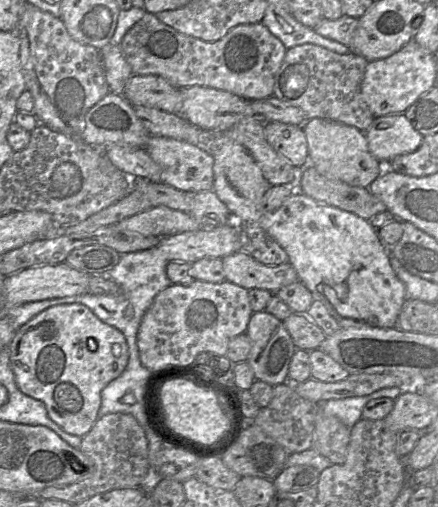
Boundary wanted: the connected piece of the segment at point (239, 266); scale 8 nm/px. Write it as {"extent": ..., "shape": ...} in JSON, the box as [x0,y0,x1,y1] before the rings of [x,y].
{"extent":[222,251,299,293],"shape":[[[243,251],[222,258],[225,280],[245,289],[259,288],[275,293],[299,281],[293,266],[283,263],[264,265]]]}

